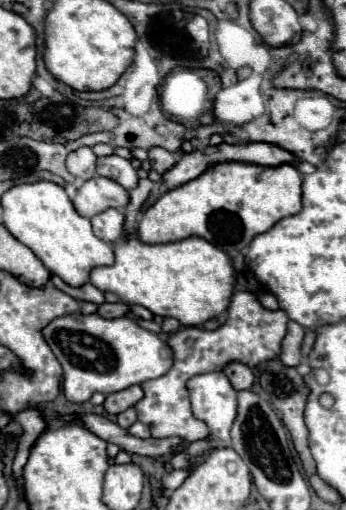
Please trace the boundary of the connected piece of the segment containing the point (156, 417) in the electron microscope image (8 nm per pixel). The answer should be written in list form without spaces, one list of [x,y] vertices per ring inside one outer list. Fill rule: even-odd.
[[[236,290],[230,298],[230,306],[218,330],[208,332],[204,328],[186,326],[168,338],[168,346],[174,350],[174,364],[164,376],[142,384],[144,398],[134,406],[138,412],[138,420],[150,428],[154,438],[178,436],[186,442],[206,438],[208,428],[204,426],[204,422],[196,420],[190,410],[186,382],[196,374],[222,370],[228,362],[234,362],[234,360],[246,366],[256,366],[264,360],[278,358],[280,342],[286,336],[286,324],[288,324],[288,316],[284,314],[284,310],[270,312],[260,306],[254,294],[246,290]]]

